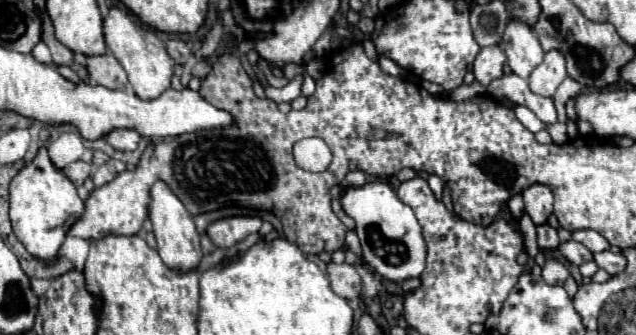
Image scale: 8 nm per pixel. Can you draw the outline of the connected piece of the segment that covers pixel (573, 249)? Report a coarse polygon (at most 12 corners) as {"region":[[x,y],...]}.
{"region":[[567,241],[559,245],[561,255],[583,265],[593,259],[593,253],[577,243]]}

